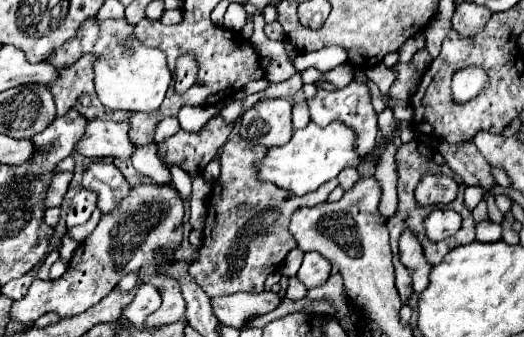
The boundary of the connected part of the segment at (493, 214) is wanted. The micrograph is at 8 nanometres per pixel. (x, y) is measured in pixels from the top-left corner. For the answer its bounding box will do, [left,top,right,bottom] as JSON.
[487,193,503,224]

